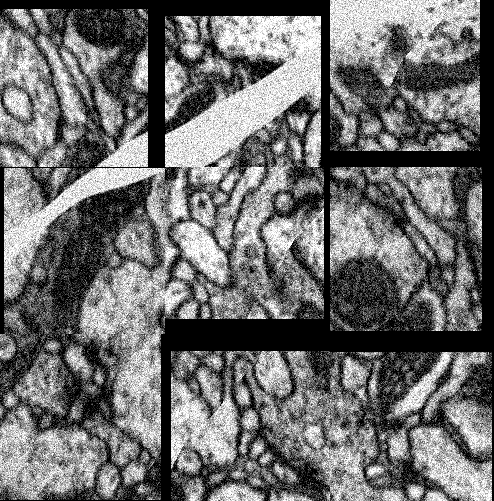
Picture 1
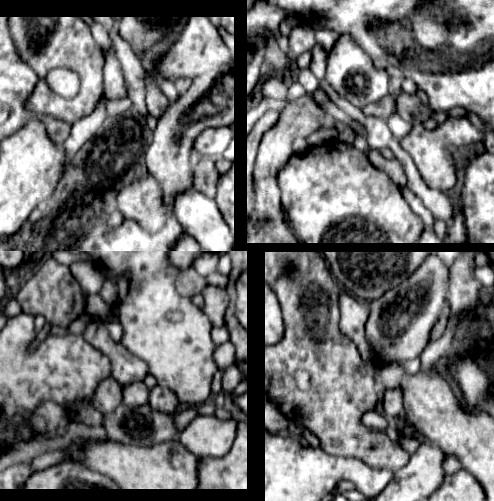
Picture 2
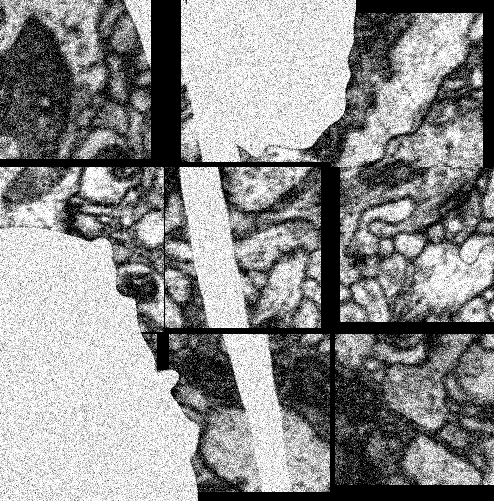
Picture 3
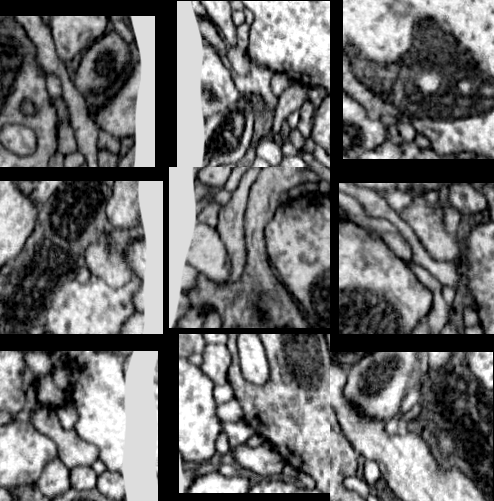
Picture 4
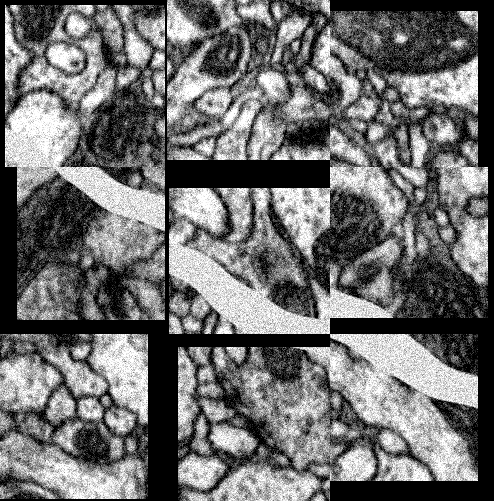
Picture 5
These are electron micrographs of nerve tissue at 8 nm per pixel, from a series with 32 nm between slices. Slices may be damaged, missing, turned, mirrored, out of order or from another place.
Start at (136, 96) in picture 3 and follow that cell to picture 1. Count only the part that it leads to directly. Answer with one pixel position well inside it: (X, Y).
(389, 141)

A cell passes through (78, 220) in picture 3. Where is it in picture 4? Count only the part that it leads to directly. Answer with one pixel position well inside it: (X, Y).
(291, 101)

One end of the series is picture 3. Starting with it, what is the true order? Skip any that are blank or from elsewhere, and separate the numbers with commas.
3, 5, 4, 2, 1

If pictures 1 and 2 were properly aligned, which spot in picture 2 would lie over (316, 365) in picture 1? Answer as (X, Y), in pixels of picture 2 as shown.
(308, 309)

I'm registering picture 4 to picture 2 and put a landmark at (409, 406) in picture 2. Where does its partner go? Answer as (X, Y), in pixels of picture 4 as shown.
(387, 470)

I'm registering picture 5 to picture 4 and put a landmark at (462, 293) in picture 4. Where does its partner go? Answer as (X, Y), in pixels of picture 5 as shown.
(435, 199)

